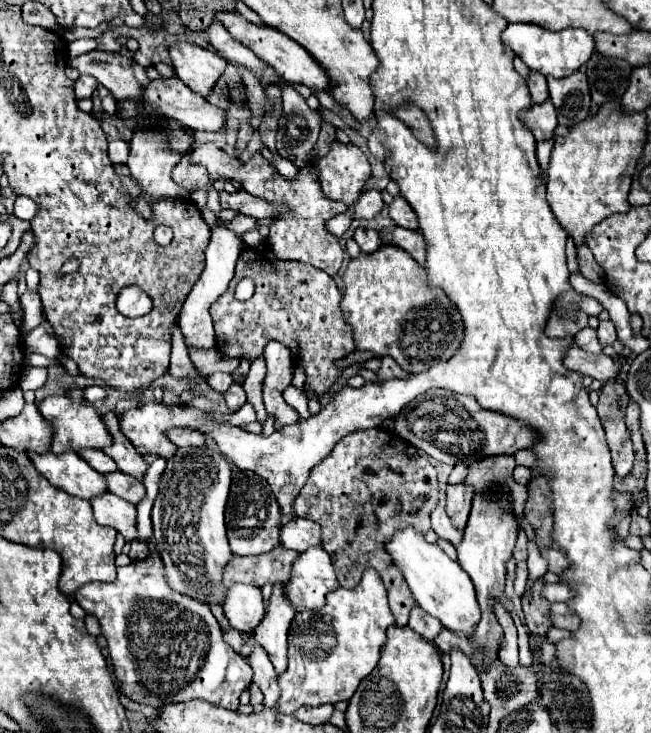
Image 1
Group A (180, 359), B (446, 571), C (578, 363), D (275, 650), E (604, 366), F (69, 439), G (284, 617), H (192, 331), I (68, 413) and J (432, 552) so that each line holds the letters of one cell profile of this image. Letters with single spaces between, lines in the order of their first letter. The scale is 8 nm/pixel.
A
B J
C E
D G
F I
H

